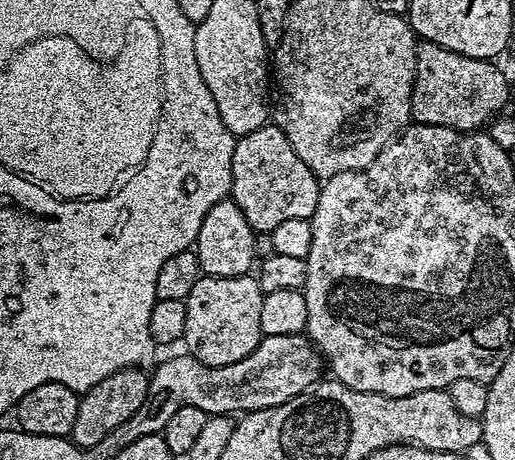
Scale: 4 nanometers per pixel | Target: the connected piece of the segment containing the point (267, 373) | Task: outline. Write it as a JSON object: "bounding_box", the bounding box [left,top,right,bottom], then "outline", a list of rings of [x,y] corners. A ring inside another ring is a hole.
{"bounding_box":[118,335,321,444],"outline":[[[306,335],[264,336],[259,345],[241,362],[229,366],[209,366],[190,354],[171,356],[159,365],[154,365],[155,373],[150,373],[147,381],[145,402],[141,410],[122,424],[118,435],[123,444],[132,444],[142,436],[162,433],[163,427],[185,406],[197,406],[197,410],[208,416],[227,416],[231,412],[246,414],[262,408],[275,408],[281,402],[301,394],[320,379],[321,356]]]}

